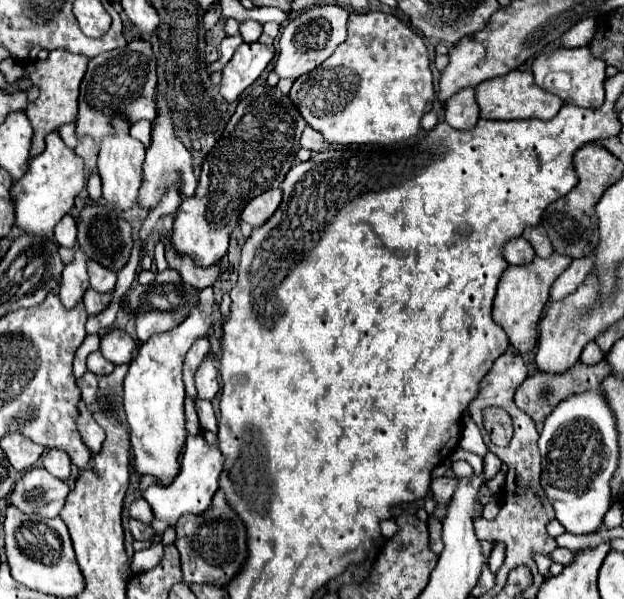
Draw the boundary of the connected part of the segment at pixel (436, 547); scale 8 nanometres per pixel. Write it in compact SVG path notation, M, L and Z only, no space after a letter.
M429 517L429 543L435 553L443 551L443 541L441 541L441 519Z

